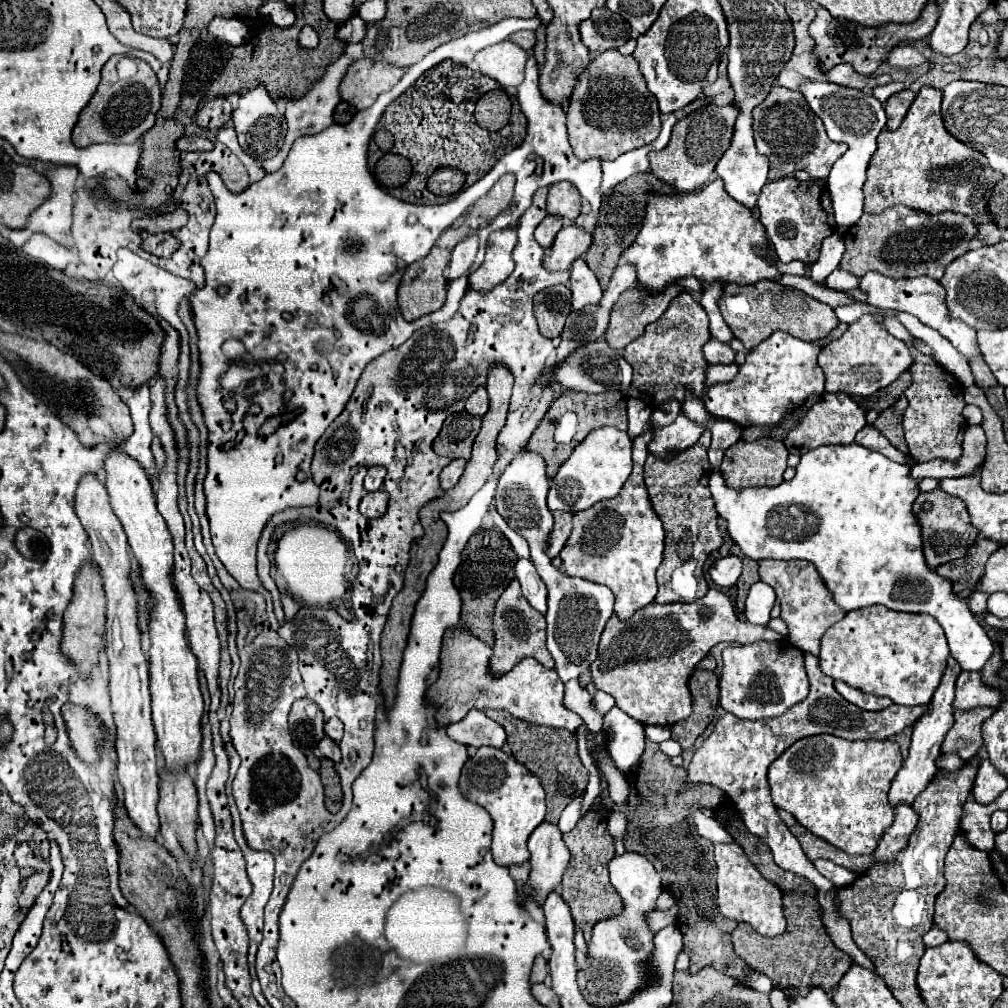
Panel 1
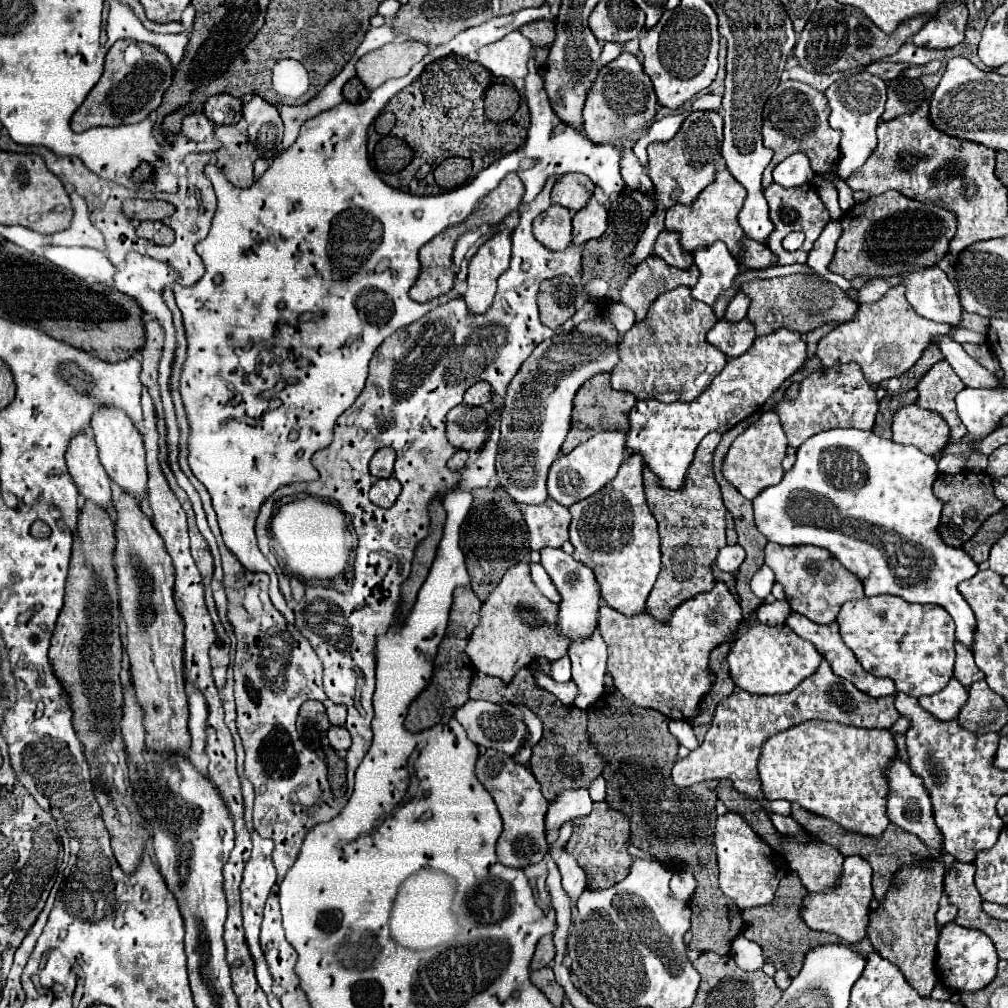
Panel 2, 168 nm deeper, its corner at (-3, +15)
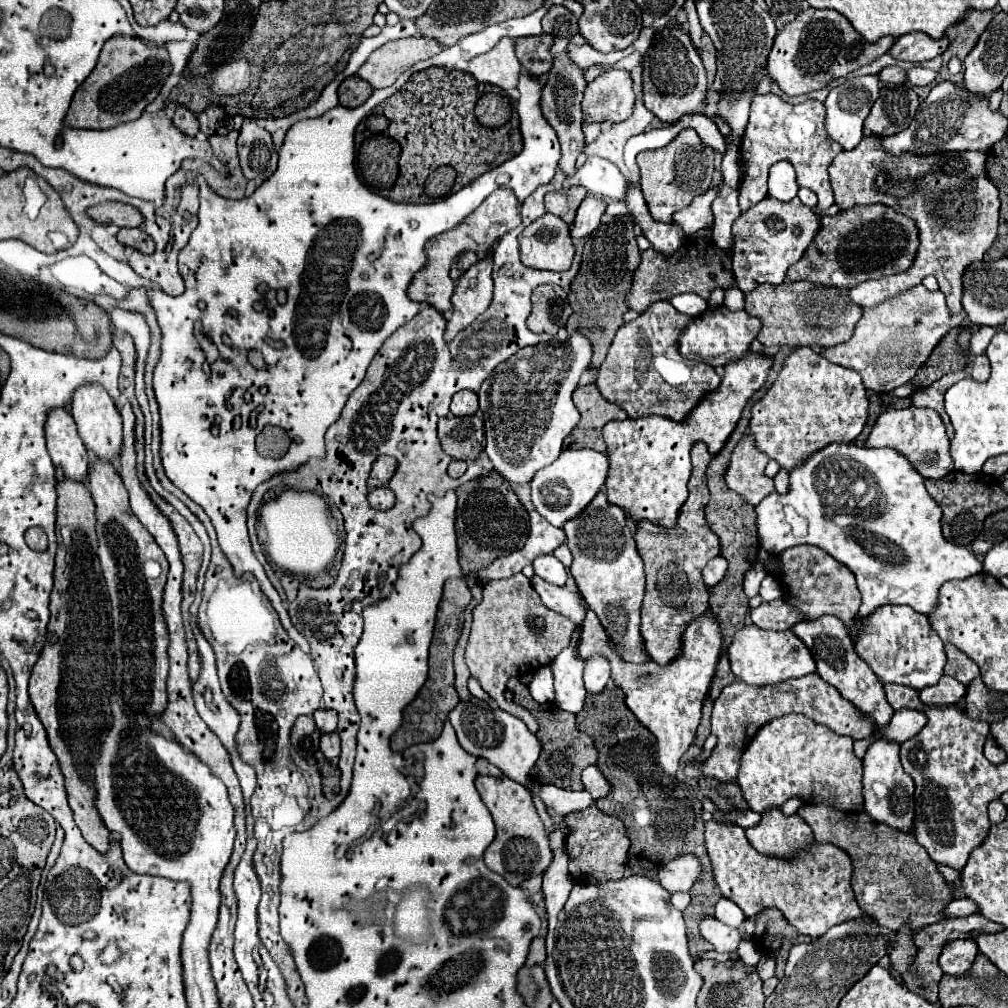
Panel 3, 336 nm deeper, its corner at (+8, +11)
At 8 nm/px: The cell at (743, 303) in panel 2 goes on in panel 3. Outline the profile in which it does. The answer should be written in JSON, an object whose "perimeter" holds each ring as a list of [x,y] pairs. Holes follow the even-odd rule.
{"perimeter":[[[731,287],[731,289],[725,293],[725,307],[731,309],[731,311],[743,309],[743,293],[741,293],[741,289]]]}

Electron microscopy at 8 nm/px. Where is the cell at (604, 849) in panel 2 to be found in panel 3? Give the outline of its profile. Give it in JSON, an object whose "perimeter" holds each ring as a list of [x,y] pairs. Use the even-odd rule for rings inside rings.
{"perimeter":[[[591,805],[585,811],[569,813],[563,821],[565,827],[569,829],[569,837],[565,839],[565,849],[569,853],[569,873],[575,883],[603,885],[611,879],[625,877],[627,859],[629,859],[629,839],[621,819],[609,817],[601,813],[595,805]]]}

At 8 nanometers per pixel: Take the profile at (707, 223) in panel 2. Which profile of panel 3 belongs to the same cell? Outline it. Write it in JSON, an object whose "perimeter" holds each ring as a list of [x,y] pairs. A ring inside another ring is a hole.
{"perimeter":[[[711,187],[707,189],[707,193],[697,195],[689,207],[673,215],[673,223],[677,223],[685,235],[693,235],[699,229],[711,229],[713,227],[711,203],[715,197],[717,197],[717,187]]]}

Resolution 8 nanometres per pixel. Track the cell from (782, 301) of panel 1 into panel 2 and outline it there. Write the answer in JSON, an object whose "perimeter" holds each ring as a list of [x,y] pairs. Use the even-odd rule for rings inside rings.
{"perimeter":[[[794,273],[776,279],[754,279],[740,287],[750,297],[748,319],[754,323],[758,335],[770,335],[782,327],[796,331],[800,335],[814,331],[824,323],[848,323],[858,311],[858,303],[852,301],[838,285],[828,283],[812,273]]]}

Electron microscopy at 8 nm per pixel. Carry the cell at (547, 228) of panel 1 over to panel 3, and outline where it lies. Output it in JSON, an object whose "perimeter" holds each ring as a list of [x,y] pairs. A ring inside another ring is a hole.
{"perimeter":[[[545,213],[519,235],[521,261],[533,269],[565,271],[573,261],[573,245],[569,225],[557,215]]]}

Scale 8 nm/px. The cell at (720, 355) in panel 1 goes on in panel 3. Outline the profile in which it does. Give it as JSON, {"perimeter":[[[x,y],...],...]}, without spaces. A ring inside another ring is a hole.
{"perimeter":[[[717,307],[693,319],[693,323],[683,331],[679,339],[679,349],[687,359],[705,361],[711,367],[725,367],[729,361],[737,361],[745,353],[745,349],[749,349],[759,329],[761,321],[757,317],[751,317],[745,311],[729,311],[727,307]]]}

